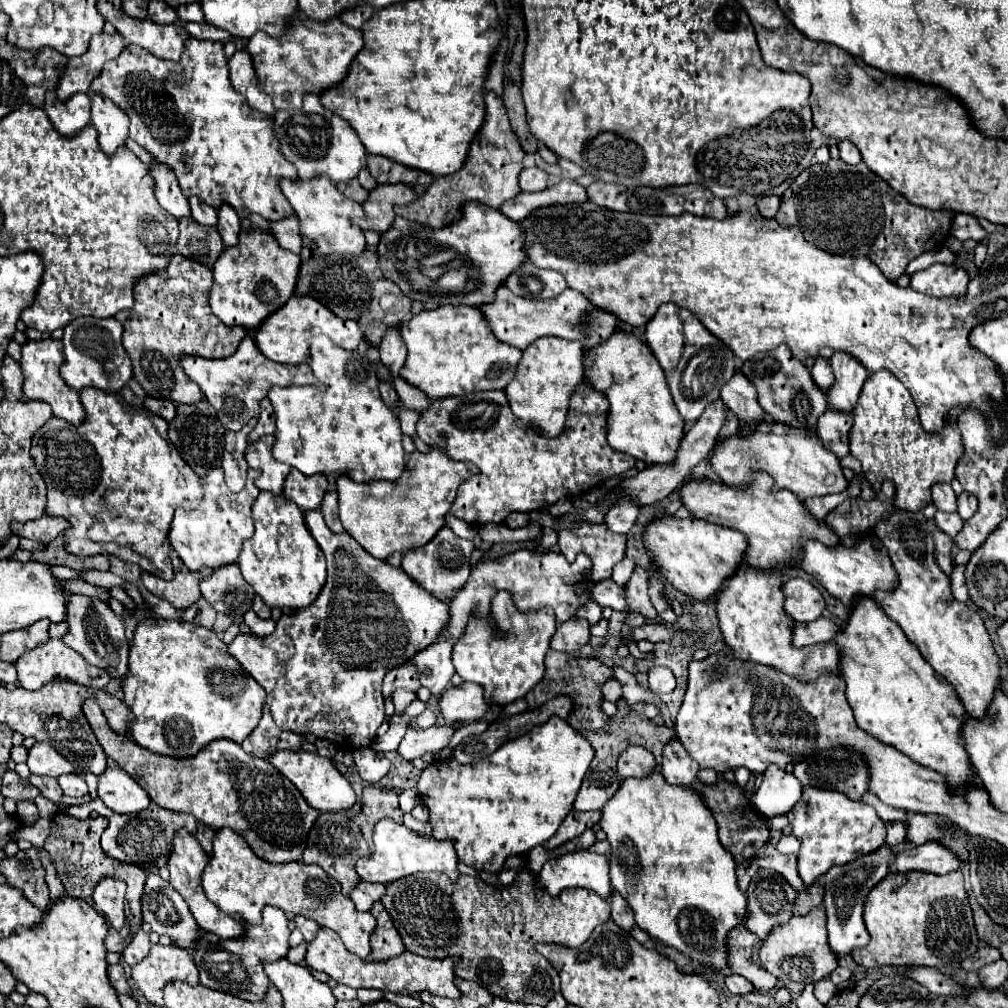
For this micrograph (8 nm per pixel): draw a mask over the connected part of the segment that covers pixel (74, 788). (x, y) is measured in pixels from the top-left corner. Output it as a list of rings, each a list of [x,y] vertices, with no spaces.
[[[60,775],[60,777],[58,777],[58,783],[60,783],[64,795],[84,797],[84,795],[88,793],[86,781],[84,781],[82,775]]]

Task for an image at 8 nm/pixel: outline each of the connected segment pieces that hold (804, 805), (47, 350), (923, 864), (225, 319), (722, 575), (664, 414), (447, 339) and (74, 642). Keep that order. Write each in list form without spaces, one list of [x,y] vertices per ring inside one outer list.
[[[814,787],[802,791],[798,807],[792,811],[792,827],[792,833],[802,839],[798,873],[806,885],[812,885],[834,865],[844,865],[860,855],[874,853],[886,841],[884,821],[876,815],[874,807],[862,801],[850,801],[846,795],[838,795],[838,791],[818,791]]]
[[[42,339],[42,341],[28,341],[22,345],[22,373],[24,373],[24,395],[28,399],[44,401],[52,407],[54,417],[60,417],[72,425],[80,425],[86,419],[86,411],[80,403],[80,397],[74,389],[66,387],[64,379],[60,377],[60,365],[64,363],[62,343],[56,339]]]
[[[924,843],[920,847],[902,849],[896,853],[894,863],[890,863],[890,873],[906,871],[926,871],[926,873],[950,873],[962,869],[964,863],[946,847],[938,843]]]
[[[242,231],[240,243],[236,247],[226,247],[212,269],[214,271],[214,285],[210,291],[212,313],[226,325],[240,325],[240,327],[256,331],[268,315],[278,311],[294,295],[294,287],[298,281],[298,269],[300,269],[300,257],[292,251],[282,249],[272,233]]]
[[[664,515],[646,527],[644,545],[668,583],[696,601],[714,601],[722,583],[732,577],[744,561],[748,541],[734,529],[718,527],[700,519],[676,519]]]
[[[614,335],[610,343],[586,351],[586,379],[604,391],[610,403],[608,443],[620,453],[628,453],[646,465],[668,465],[676,459],[684,435],[684,419],[674,407],[666,375],[652,351],[634,335]]]
[[[440,305],[434,311],[414,315],[400,331],[408,349],[402,377],[408,383],[414,383],[414,387],[422,387],[430,399],[504,389],[514,379],[522,357],[522,351],[504,345],[494,337],[494,331],[478,307]]]
[[[74,595],[70,599],[70,611],[68,611],[68,625],[70,631],[62,637],[62,641],[80,653],[86,663],[108,671],[112,679],[124,679],[128,671],[128,641],[124,635],[124,625],[118,615],[112,613],[112,609],[100,601],[98,597],[86,597],[86,595]]]

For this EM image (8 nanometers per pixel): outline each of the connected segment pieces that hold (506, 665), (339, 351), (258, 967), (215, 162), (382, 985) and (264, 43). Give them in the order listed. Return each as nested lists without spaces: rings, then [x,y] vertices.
[[[510,609],[508,613],[498,615],[494,627],[500,627],[506,635],[490,639],[486,623],[474,623],[474,619],[470,619],[470,635],[466,635],[466,643],[454,645],[452,663],[464,681],[484,687],[484,699],[488,705],[508,705],[524,699],[544,677],[544,657],[550,649],[550,639],[556,633],[556,619],[554,613],[546,609],[538,611],[538,615],[534,611],[522,613]]]
[[[326,337],[314,339],[310,367],[328,389],[288,387],[268,395],[276,413],[274,457],[304,475],[346,473],[352,481],[396,481],[406,469],[402,431],[398,417],[380,397],[374,367],[358,351],[346,351]]]
[[[266,907],[262,915],[264,915],[262,925],[258,925],[258,927],[246,925],[244,941],[242,939],[222,941],[222,939],[216,939],[216,935],[210,935],[204,931],[206,943],[202,943],[202,947],[198,947],[198,951],[192,951],[194,963],[198,965],[198,971],[200,971],[200,983],[204,987],[230,993],[230,995],[246,999],[250,1003],[262,1001],[266,997],[270,979],[264,973],[264,963],[272,963],[276,959],[286,957],[286,953],[290,949],[290,943],[288,943],[290,929],[288,929],[288,919],[286,919],[284,911],[278,911],[276,907]]]
[[[210,41],[210,49],[204,55],[196,53],[196,61],[188,65],[188,69],[176,61],[154,59],[148,51],[128,45],[120,57],[114,59],[114,63],[108,63],[106,71],[94,79],[90,91],[112,99],[130,117],[130,137],[150,151],[156,161],[172,167],[184,197],[196,195],[214,209],[220,209],[226,203],[242,219],[248,213],[258,213],[270,221],[280,221],[294,215],[292,205],[280,191],[280,181],[300,181],[298,171],[280,151],[280,143],[274,135],[274,117],[254,111],[246,103],[246,97],[236,93],[230,85],[224,43]]]
[[[320,927],[316,939],[308,943],[308,953],[306,953],[306,963],[314,971],[324,971],[328,977],[332,977],[336,983],[360,989],[380,989],[380,991],[392,991],[392,993],[402,993],[402,995],[412,995],[418,991],[428,991],[438,997],[450,997],[456,999],[460,997],[458,987],[454,985],[454,967],[458,959],[447,957],[446,959],[430,959],[413,953],[402,953],[400,957],[394,957],[390,961],[364,961],[358,955],[350,953],[338,933]]]
[[[310,19],[292,21],[290,29],[281,38],[274,38],[263,31],[256,32],[248,41],[245,50],[251,52],[256,75],[262,91],[274,99],[278,111],[290,109],[296,101],[302,101],[304,93],[322,93],[342,83],[348,75],[350,63],[362,51],[362,31],[344,25],[340,19],[330,23],[314,23]]]

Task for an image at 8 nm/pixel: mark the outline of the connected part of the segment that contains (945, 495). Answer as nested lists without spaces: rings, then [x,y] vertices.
[[[938,483],[932,487],[932,503],[946,513],[956,511],[956,493],[948,483]]]

